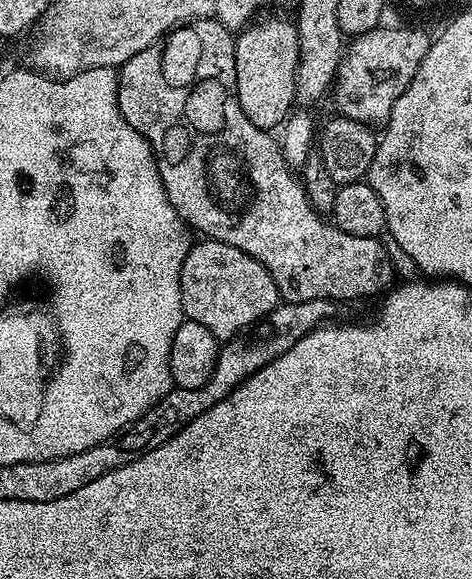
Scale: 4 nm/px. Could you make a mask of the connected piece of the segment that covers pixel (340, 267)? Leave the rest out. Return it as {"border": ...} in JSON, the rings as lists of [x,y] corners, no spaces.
{"border":[[[214,17],[193,19],[189,23],[176,27],[175,30],[167,32],[162,39],[149,45],[149,49],[141,49],[141,53],[137,53],[128,63],[118,68],[117,74],[119,77],[117,105],[121,109],[121,117],[125,117],[125,121],[129,121],[129,125],[133,125],[133,129],[137,129],[137,133],[141,133],[141,137],[145,137],[145,141],[151,146],[151,151],[155,154],[157,161],[157,169],[161,173],[161,185],[165,185],[165,193],[173,209],[177,209],[177,213],[188,228],[196,232],[199,230],[200,236],[225,241],[225,245],[237,245],[237,249],[261,261],[261,265],[269,269],[282,302],[296,303],[314,299],[340,301],[339,299],[363,299],[366,295],[379,297],[392,286],[391,278],[396,278],[397,272],[391,265],[386,246],[378,238],[353,237],[353,233],[345,233],[340,227],[336,227],[334,222],[328,221],[318,211],[315,211],[307,196],[307,190],[303,188],[300,176],[285,161],[280,140],[270,130],[253,125],[253,121],[245,117],[239,104],[239,98],[235,96],[235,40],[232,32],[223,28],[218,19]]]}

